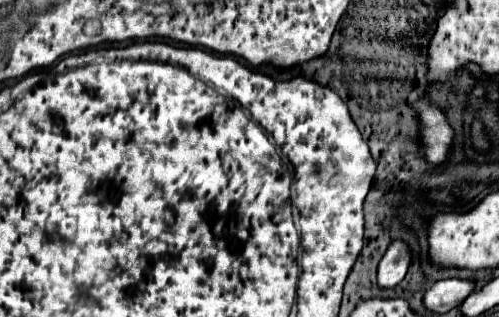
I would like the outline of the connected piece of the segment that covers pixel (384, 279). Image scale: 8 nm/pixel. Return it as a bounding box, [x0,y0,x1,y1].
[377,242,409,288]

